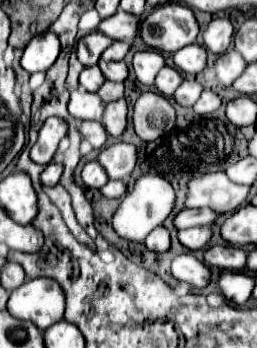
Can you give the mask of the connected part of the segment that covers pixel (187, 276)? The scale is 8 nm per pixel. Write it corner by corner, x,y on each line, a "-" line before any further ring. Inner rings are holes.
193,254
177,256
171,264
171,272
177,280
183,280
193,288
205,288
211,282
211,268
197,260

